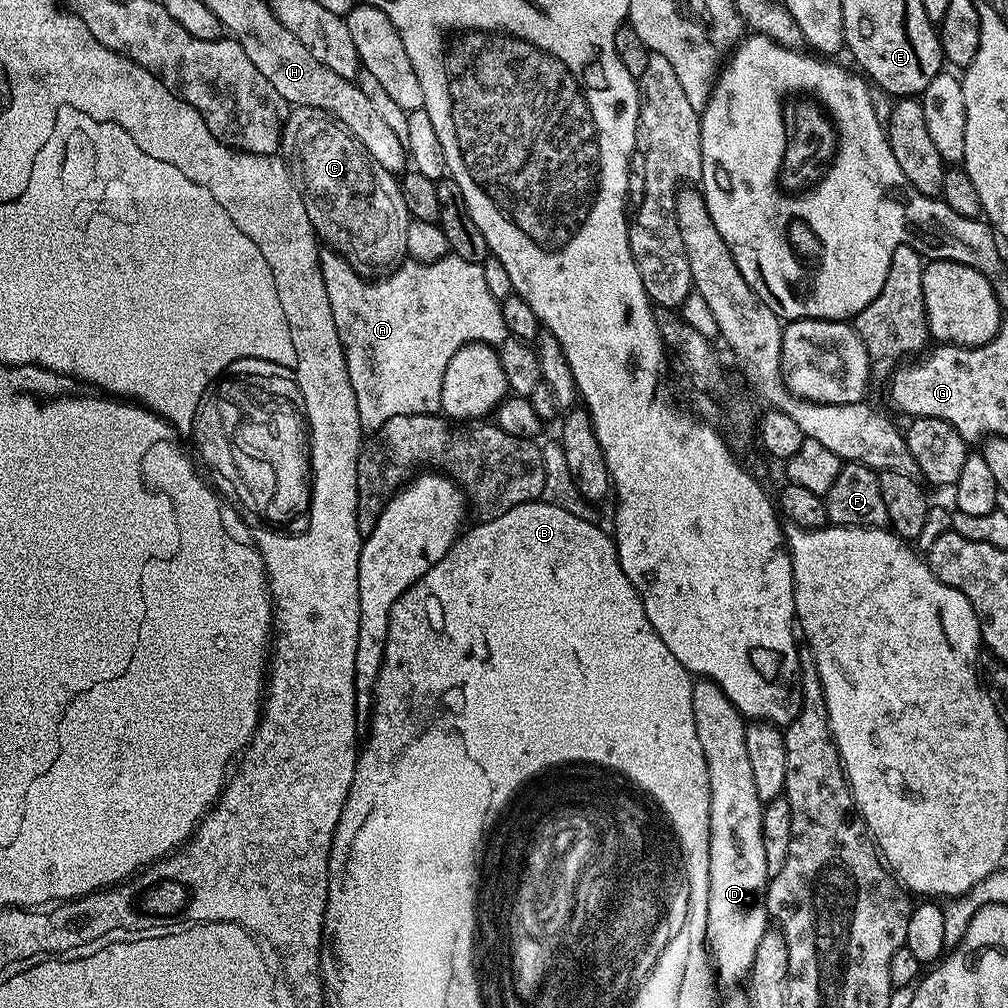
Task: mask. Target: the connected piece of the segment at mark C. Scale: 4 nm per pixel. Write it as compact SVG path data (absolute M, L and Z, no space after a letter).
M293 107L284 121L282 152L288 170L300 189L300 196L306 202L306 214L310 214L317 237L331 251L337 252L358 275L383 278L408 256L407 226L410 217L402 198L399 179L378 166L378 162L374 162L372 155L348 133L339 120L317 108Z

